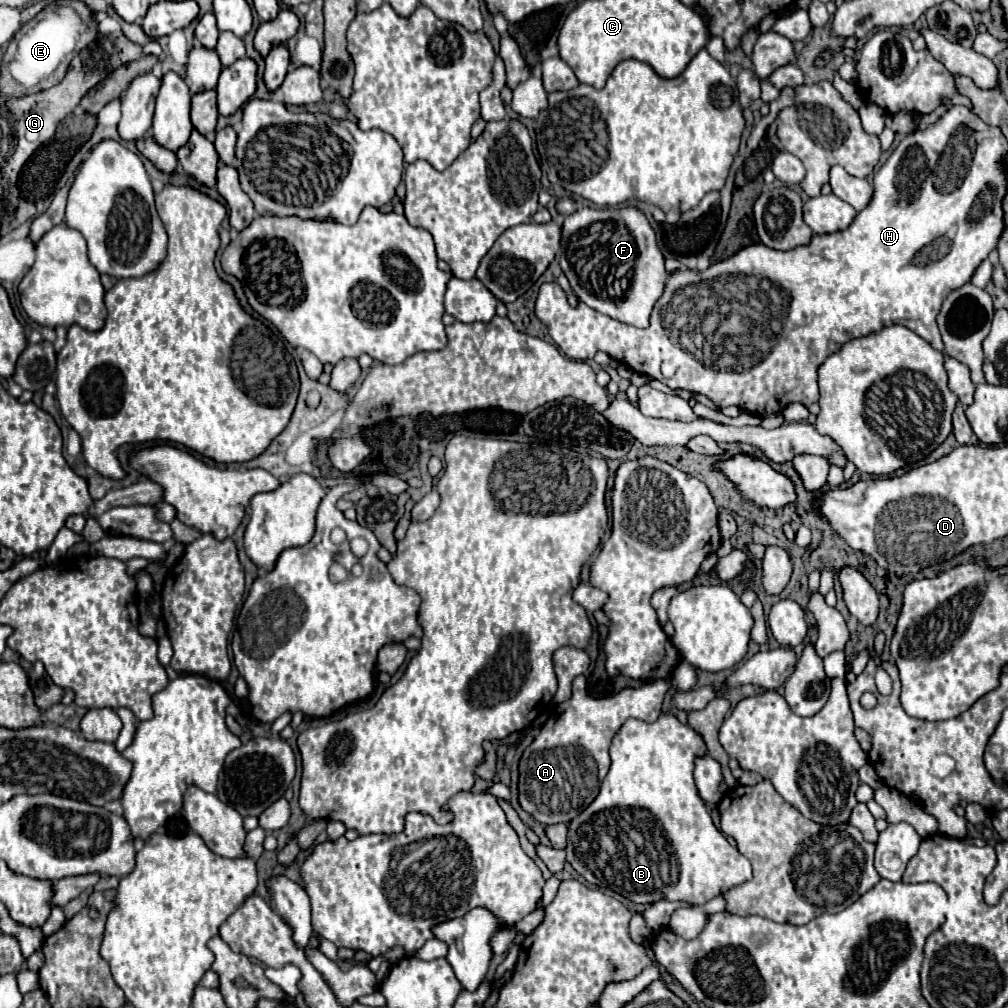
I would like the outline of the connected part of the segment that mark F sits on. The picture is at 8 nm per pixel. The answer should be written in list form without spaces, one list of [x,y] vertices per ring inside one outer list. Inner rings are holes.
[[[582,208],[564,218],[562,254],[558,262],[574,294],[586,306],[630,326],[648,328],[654,304],[666,282],[664,258],[656,246],[656,234],[646,216],[632,208]]]

